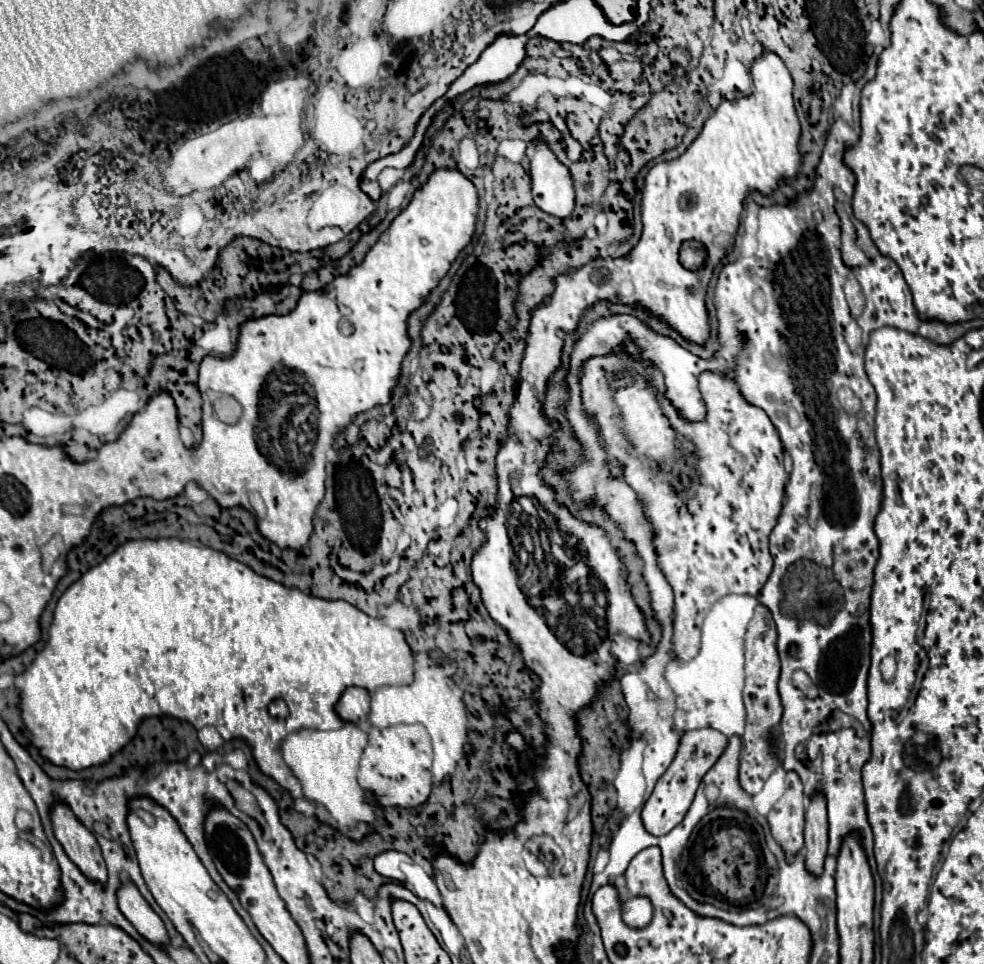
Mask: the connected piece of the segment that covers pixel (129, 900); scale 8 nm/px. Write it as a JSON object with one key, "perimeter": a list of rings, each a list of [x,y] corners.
{"perimeter":[[[120,882],[120,888],[116,892],[120,912],[134,924],[134,928],[148,940],[148,942],[164,942],[168,946],[168,932],[164,928],[164,922],[160,916],[150,908],[150,904],[144,900],[140,890],[134,882]]]}

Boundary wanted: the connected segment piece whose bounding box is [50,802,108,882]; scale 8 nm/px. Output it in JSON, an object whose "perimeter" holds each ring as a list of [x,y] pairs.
{"perimeter":[[[62,802],[52,804],[52,828],[58,842],[64,846],[68,858],[96,882],[104,882],[106,866],[94,834],[76,818],[70,806]]]}

